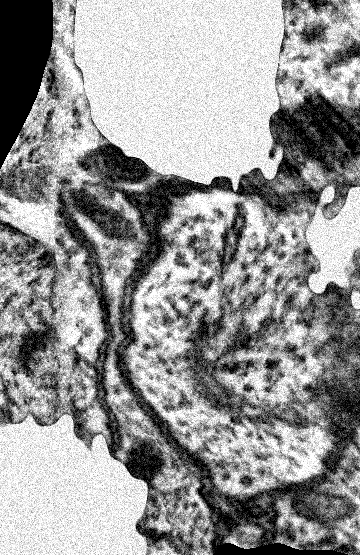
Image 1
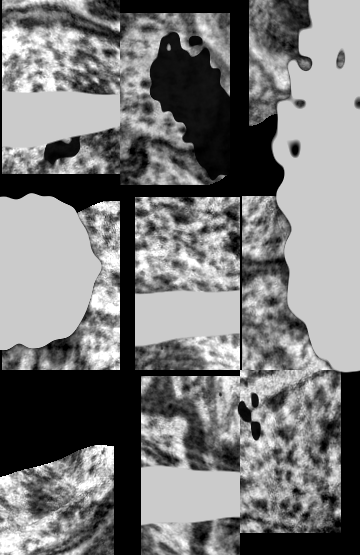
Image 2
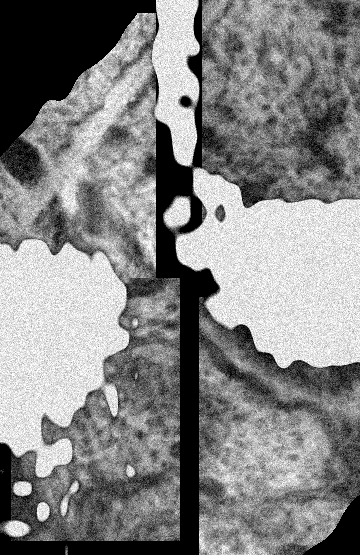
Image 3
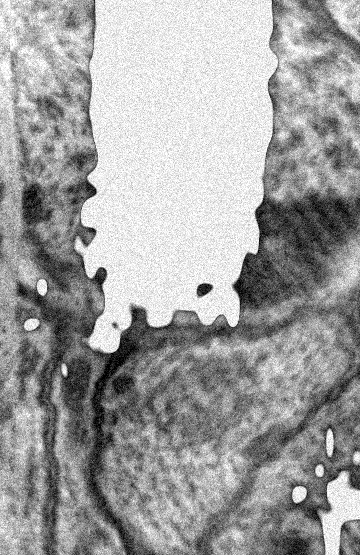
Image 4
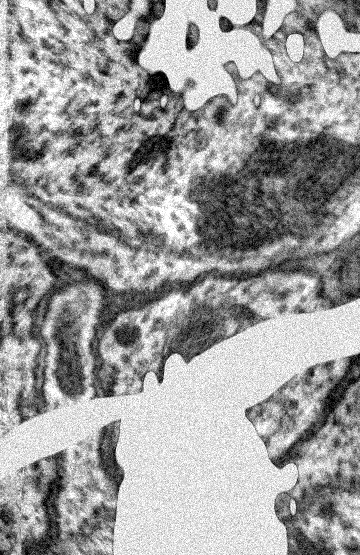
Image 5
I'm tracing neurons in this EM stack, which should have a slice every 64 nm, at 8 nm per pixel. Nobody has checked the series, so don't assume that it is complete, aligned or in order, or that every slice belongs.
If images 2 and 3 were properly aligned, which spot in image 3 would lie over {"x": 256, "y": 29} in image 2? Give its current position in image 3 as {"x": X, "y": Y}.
{"x": 323, "y": 379}

